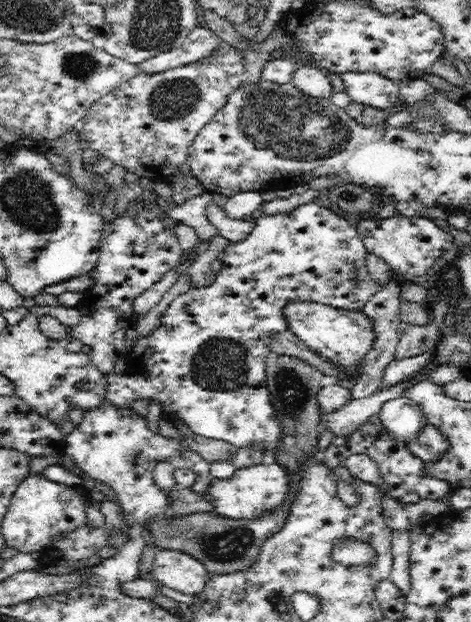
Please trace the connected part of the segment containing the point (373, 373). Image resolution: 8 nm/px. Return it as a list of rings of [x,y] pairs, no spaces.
[[[390,269],[390,272],[389,282],[382,289],[379,289],[379,292],[375,292],[362,309],[372,324],[374,343],[365,356],[365,371],[362,373],[360,380],[350,388],[350,400],[369,398],[369,396],[379,391],[387,365],[394,359],[394,352],[400,339],[399,304],[402,300],[399,299],[399,296],[401,296],[401,290],[411,282],[403,271]]]

